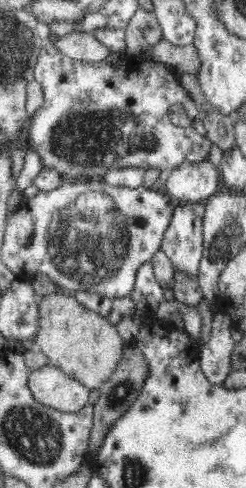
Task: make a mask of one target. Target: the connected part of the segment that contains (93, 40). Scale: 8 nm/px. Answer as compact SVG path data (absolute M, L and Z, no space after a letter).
M71 32L54 45L59 52L71 59L92 63L106 60L111 53L111 50L105 43L100 42L95 34Z

